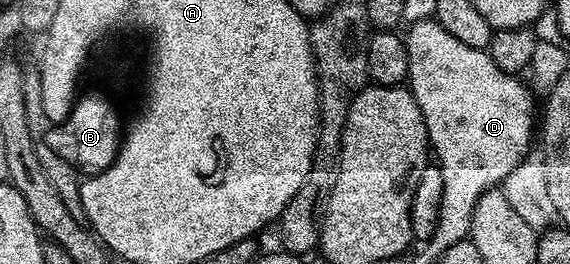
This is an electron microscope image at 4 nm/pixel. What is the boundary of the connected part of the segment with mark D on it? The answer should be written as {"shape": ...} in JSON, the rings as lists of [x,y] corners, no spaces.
{"shape":[[[415,20],[409,25],[410,33],[405,33],[406,49],[408,50],[408,87],[416,98],[420,110],[424,114],[424,122],[428,130],[430,148],[438,155],[436,167],[444,174],[444,194],[440,206],[440,218],[436,222],[436,230],[431,242],[436,246],[447,244],[449,248],[456,242],[467,239],[472,226],[472,214],[476,210],[476,202],[489,188],[497,188],[514,176],[514,167],[531,151],[530,139],[535,139],[536,116],[530,113],[527,103],[531,91],[527,85],[518,81],[517,75],[502,72],[492,62],[489,51],[464,46],[444,26],[430,20]]]}

